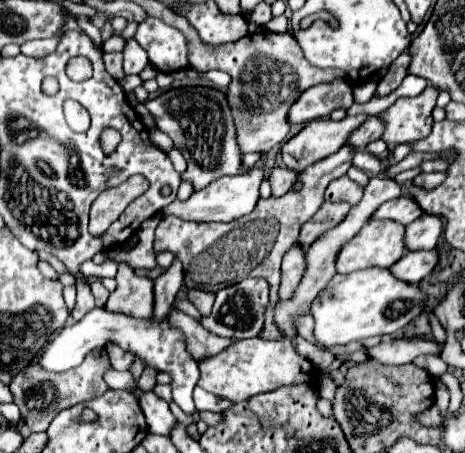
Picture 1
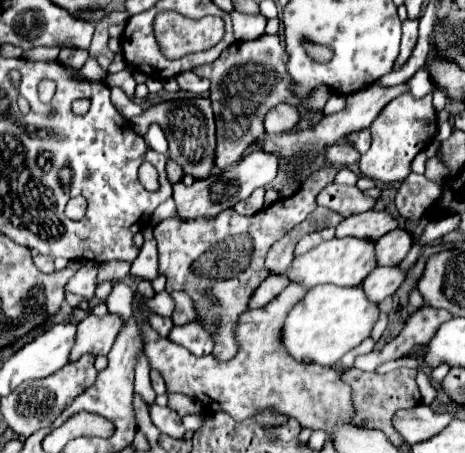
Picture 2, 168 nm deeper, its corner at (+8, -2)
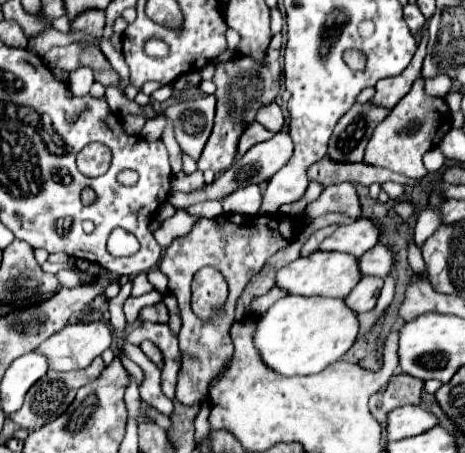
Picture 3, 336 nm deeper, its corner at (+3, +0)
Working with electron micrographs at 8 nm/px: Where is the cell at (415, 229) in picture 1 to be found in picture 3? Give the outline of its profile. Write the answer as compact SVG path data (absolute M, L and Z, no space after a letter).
M377 244L377 246L373 246L373 250L365 252L359 258L359 268L363 274L385 278L391 272L393 262L395 262L395 258L393 258L391 248L385 244Z

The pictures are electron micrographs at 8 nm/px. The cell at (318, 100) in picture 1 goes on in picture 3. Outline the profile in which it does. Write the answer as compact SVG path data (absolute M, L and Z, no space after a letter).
M277 102L269 104L269 106L263 106L259 112L257 112L257 122L263 124L265 128L269 128L271 132L277 132L277 130L283 130L283 124L285 124L285 116L283 116L283 110Z

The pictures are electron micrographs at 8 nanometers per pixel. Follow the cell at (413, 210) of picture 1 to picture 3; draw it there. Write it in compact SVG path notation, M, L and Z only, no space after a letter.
M357 218L351 224L339 226L329 238L325 238L319 250L335 250L335 252L349 252L361 258L367 250L371 250L379 240L381 228L371 218Z

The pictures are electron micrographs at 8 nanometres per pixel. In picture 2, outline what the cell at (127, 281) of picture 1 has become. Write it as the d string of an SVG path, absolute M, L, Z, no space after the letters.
M88 314L76 330L76 342L70 352L70 362L76 362L80 356L88 354L108 354L118 332L122 328L122 320L116 314L110 316L94 316Z

